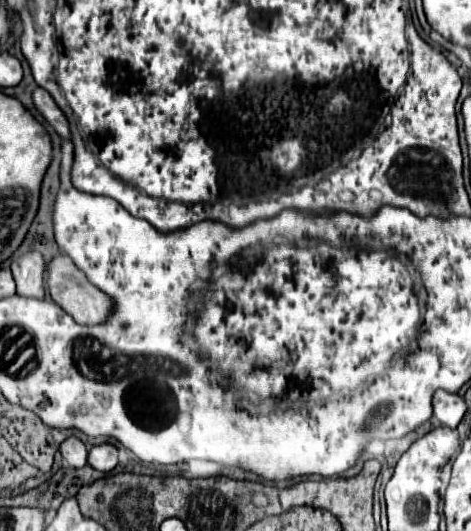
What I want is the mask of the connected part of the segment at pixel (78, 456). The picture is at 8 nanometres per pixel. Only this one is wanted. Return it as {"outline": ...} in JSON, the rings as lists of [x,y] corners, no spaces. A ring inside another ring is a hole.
{"outline":[[[68,437],[60,443],[60,453],[70,467],[84,467],[88,459],[88,447],[78,437]]]}

